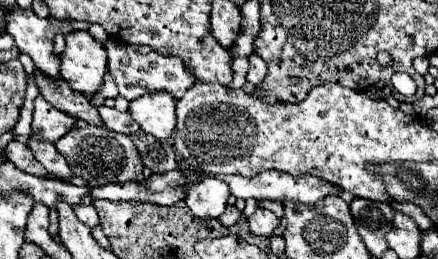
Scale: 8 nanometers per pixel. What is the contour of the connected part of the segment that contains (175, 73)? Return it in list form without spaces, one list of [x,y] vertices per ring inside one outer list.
[[[109,39],[105,43],[105,51],[109,55],[109,73],[113,77],[113,81],[117,83],[119,95],[125,97],[127,101],[133,101],[149,91],[165,91],[175,99],[181,99],[183,93],[195,83],[193,73],[183,65],[183,61],[179,57],[173,55],[159,55],[157,51],[149,49],[149,47],[135,47],[135,45],[123,45],[121,41]]]

